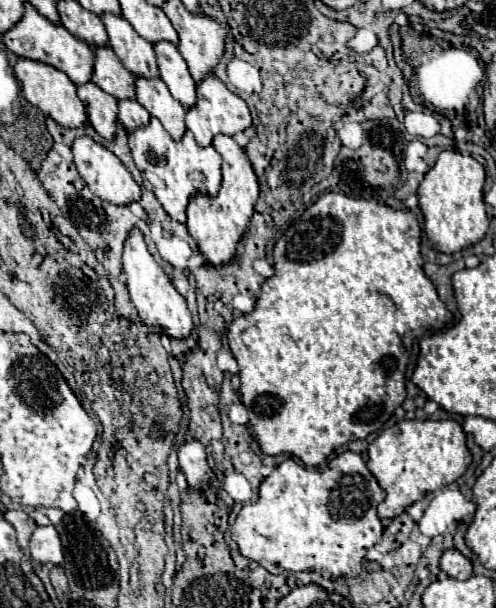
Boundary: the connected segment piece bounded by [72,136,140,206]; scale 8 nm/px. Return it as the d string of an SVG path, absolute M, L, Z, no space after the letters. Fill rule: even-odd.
M80 136L80 138L74 140L72 154L74 154L74 164L80 172L80 176L84 178L90 192L94 192L94 196L98 196L98 198L102 198L110 204L116 204L116 206L128 206L128 204L140 200L140 186L134 182L132 174L102 144L94 142L90 136Z

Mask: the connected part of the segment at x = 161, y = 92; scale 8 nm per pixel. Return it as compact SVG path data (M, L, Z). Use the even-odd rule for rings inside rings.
M138 78L136 100L150 112L150 116L162 122L162 126L174 140L180 140L184 136L186 110L182 108L182 104L178 104L178 100L172 98L172 94L168 92L166 84L160 78L154 78L154 80Z

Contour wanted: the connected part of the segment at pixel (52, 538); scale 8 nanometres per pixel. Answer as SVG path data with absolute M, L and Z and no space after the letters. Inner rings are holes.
M38 526L32 534L30 542L30 552L32 558L40 564L64 564L64 552L60 544L60 536L54 526Z

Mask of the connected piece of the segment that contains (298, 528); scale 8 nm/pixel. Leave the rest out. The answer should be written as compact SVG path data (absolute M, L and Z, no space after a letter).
M344 452L328 462L328 468L324 472L318 468L304 468L302 464L288 458L276 466L276 470L262 482L258 502L242 506L232 528L232 538L236 540L242 556L258 562L272 574L306 570L318 572L324 578L358 576L368 548L378 544L384 532L384 526L376 514L376 506L382 500L384 492L372 472L366 468L366 462L360 454Z

